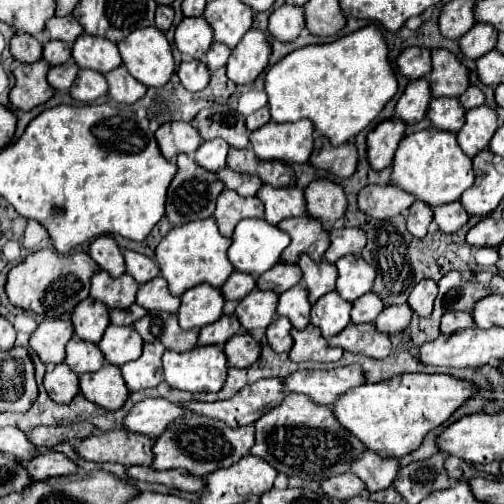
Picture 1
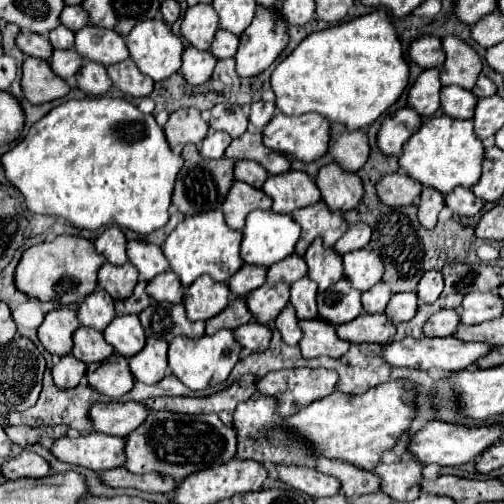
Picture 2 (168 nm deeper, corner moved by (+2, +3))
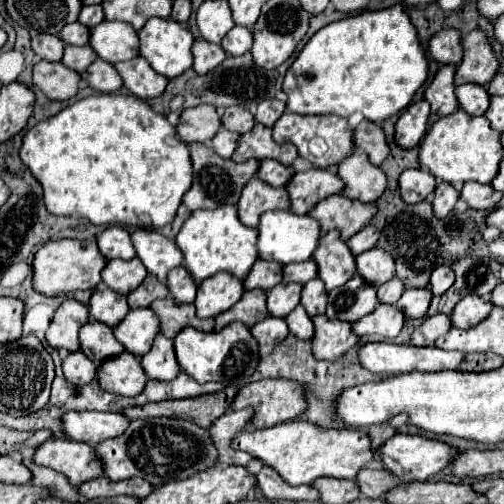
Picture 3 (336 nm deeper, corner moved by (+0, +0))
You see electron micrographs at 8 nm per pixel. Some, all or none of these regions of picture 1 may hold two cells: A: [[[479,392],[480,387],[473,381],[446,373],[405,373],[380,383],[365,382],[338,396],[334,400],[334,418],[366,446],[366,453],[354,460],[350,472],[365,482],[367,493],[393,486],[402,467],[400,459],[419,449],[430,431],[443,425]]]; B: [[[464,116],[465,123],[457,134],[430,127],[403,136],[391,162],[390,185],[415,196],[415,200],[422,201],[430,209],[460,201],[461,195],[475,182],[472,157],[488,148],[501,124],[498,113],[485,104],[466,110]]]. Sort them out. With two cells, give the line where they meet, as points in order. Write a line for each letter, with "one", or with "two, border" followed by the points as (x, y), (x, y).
A: two, border (366, 450), (370, 449), (380, 457), (396, 457), (399, 460)
B: two, border (456, 134), (455, 137), (458, 145), (471, 158)

